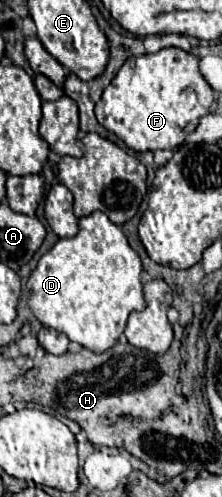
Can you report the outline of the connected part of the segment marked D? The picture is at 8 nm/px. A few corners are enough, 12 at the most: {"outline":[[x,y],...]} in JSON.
{"outline":[[97,210],[41,256],[43,326],[101,354],[145,308],[141,260]]}

